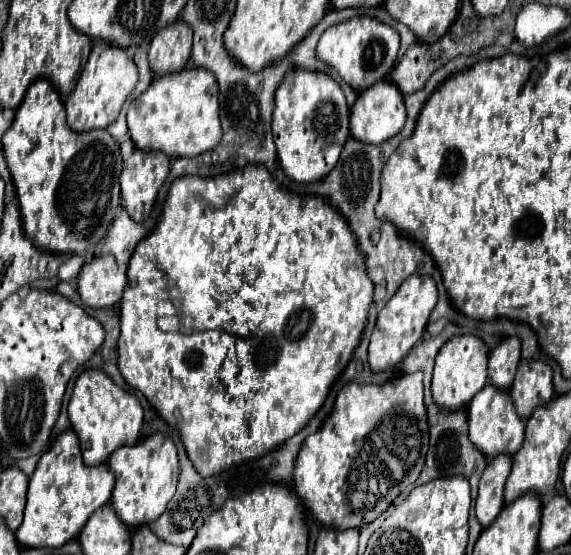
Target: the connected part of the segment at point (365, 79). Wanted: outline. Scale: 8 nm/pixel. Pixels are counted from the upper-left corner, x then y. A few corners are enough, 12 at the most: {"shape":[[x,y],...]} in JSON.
{"shape":[[376,18],[328,28],[316,56],[354,90],[394,68],[400,36]]}

